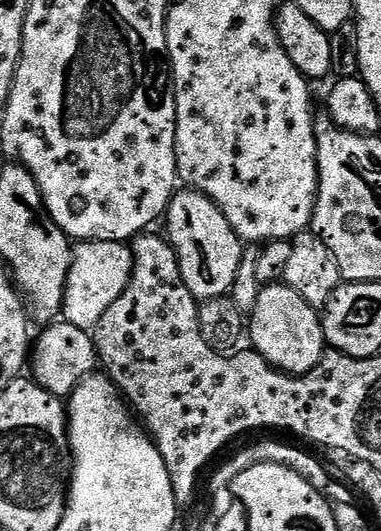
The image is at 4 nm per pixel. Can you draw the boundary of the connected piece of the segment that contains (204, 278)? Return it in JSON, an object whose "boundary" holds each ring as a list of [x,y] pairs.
{"boundary":[[[178,190],[170,200],[164,220],[170,223],[168,240],[178,256],[180,274],[194,299],[201,302],[229,297],[240,270],[244,241],[232,230],[228,218],[224,218],[222,211],[203,192]]]}

